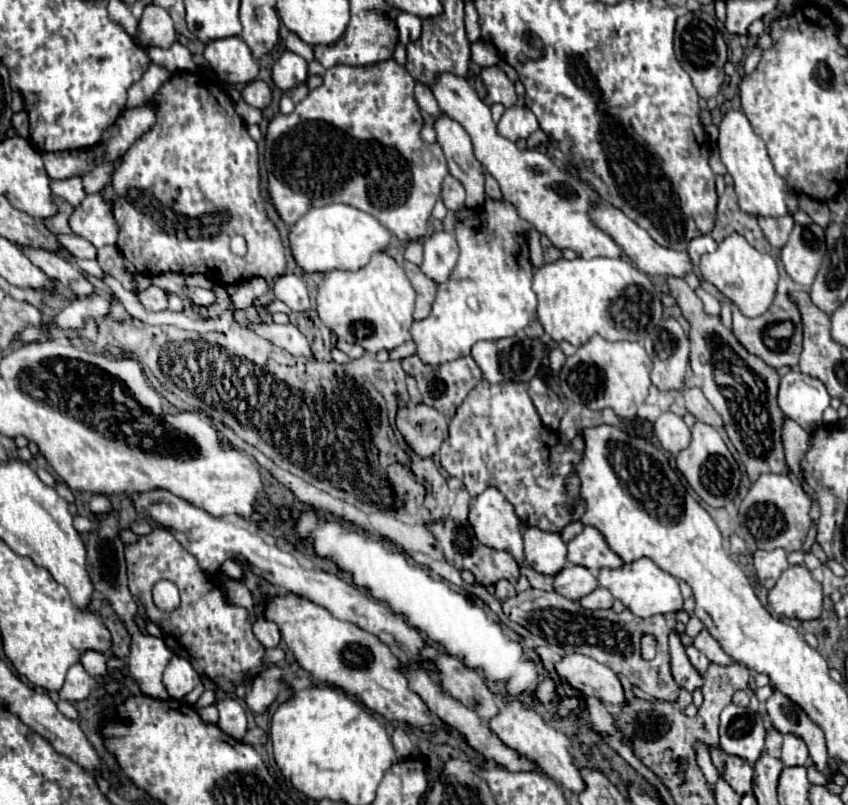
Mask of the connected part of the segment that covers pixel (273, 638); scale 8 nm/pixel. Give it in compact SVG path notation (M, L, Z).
M262 616L256 618L254 622L254 636L260 640L260 644L264 648L276 648L280 644L280 632L278 632L278 626L264 620Z

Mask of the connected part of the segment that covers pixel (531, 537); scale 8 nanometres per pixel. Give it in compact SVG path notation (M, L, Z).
M526 526L524 556L536 572L554 576L566 564L566 544L562 542L560 534L544 532L536 526Z

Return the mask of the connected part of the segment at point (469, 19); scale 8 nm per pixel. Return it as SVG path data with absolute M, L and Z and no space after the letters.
M468 2L464 6L464 12L466 12L466 32L468 32L468 38L470 42L476 42L480 38L480 16L478 16L478 10L472 2Z

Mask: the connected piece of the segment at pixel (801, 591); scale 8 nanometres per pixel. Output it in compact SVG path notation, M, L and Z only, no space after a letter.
M804 564L788 566L782 576L778 578L776 586L768 592L768 604L778 616L786 618L798 618L798 620L814 620L822 612L822 584L816 582L810 574L810 570Z

